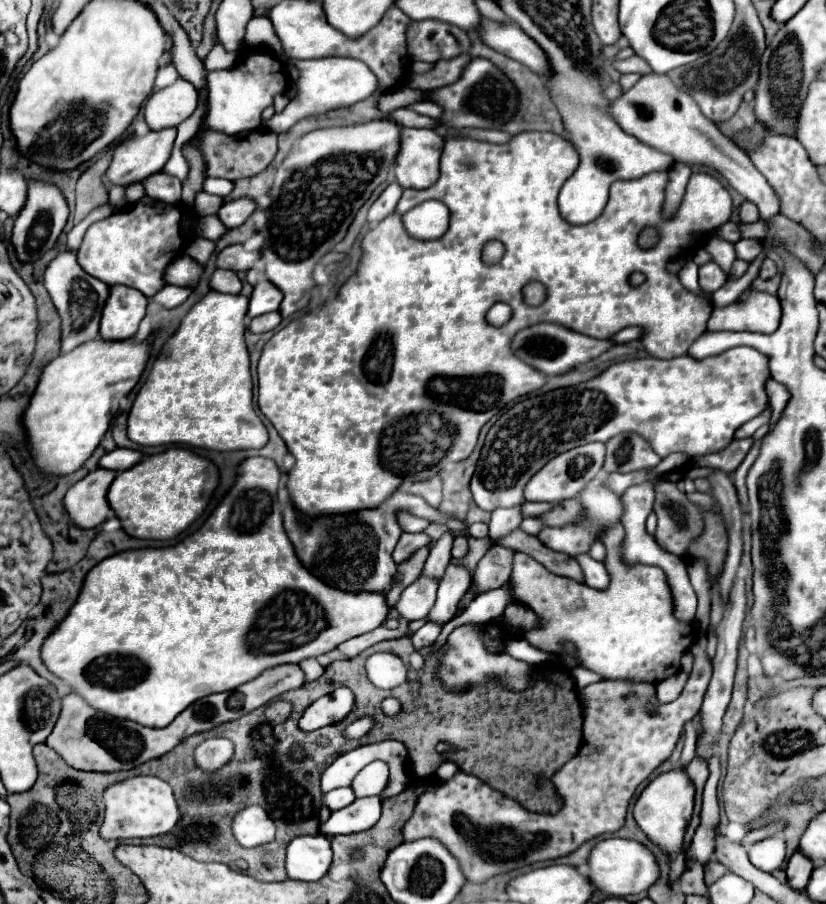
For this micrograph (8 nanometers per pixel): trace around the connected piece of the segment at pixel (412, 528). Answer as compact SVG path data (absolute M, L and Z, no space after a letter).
M398 510L396 512L396 522L400 524L402 532L424 532L428 528L428 520L418 518L418 516L412 516L406 510Z

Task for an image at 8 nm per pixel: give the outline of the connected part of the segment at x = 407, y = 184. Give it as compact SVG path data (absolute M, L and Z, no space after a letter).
M404 128L402 148L396 158L396 178L402 188L430 188L440 176L440 156L444 148L444 138L430 128Z

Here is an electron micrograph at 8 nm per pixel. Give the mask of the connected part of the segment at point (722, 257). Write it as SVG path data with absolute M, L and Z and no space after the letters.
M710 236L704 244L704 250L712 256L712 260L724 270L728 272L732 262L736 260L736 254L734 254L734 246L726 240L722 240L720 236Z

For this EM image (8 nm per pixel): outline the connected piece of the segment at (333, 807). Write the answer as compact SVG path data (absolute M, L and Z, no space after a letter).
M336 788L328 794L324 794L324 806L330 810L330 812L336 812L336 810L342 810L344 806L348 806L350 802L354 802L354 792L352 788Z

